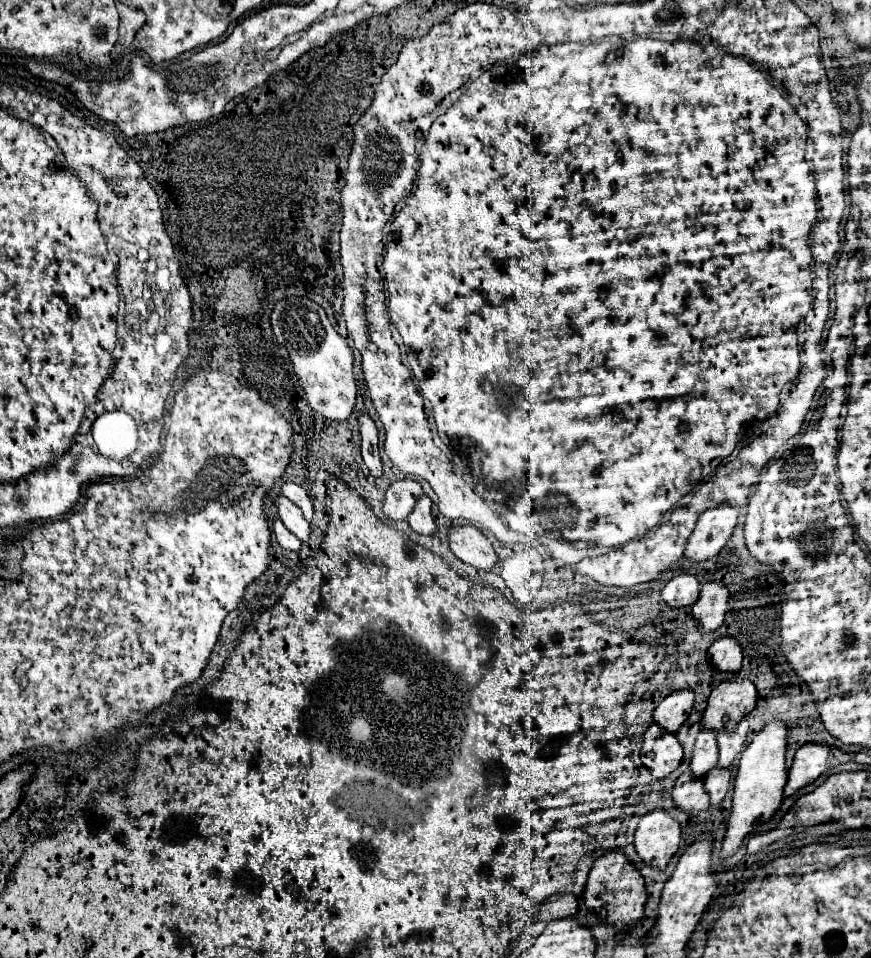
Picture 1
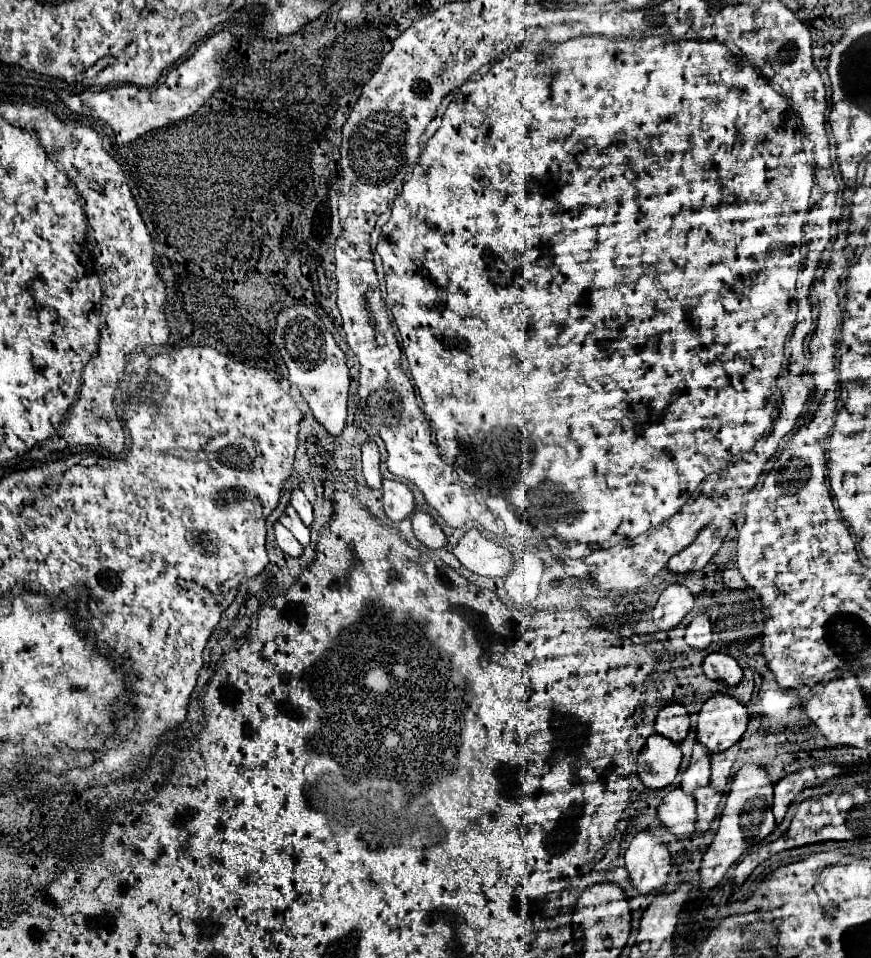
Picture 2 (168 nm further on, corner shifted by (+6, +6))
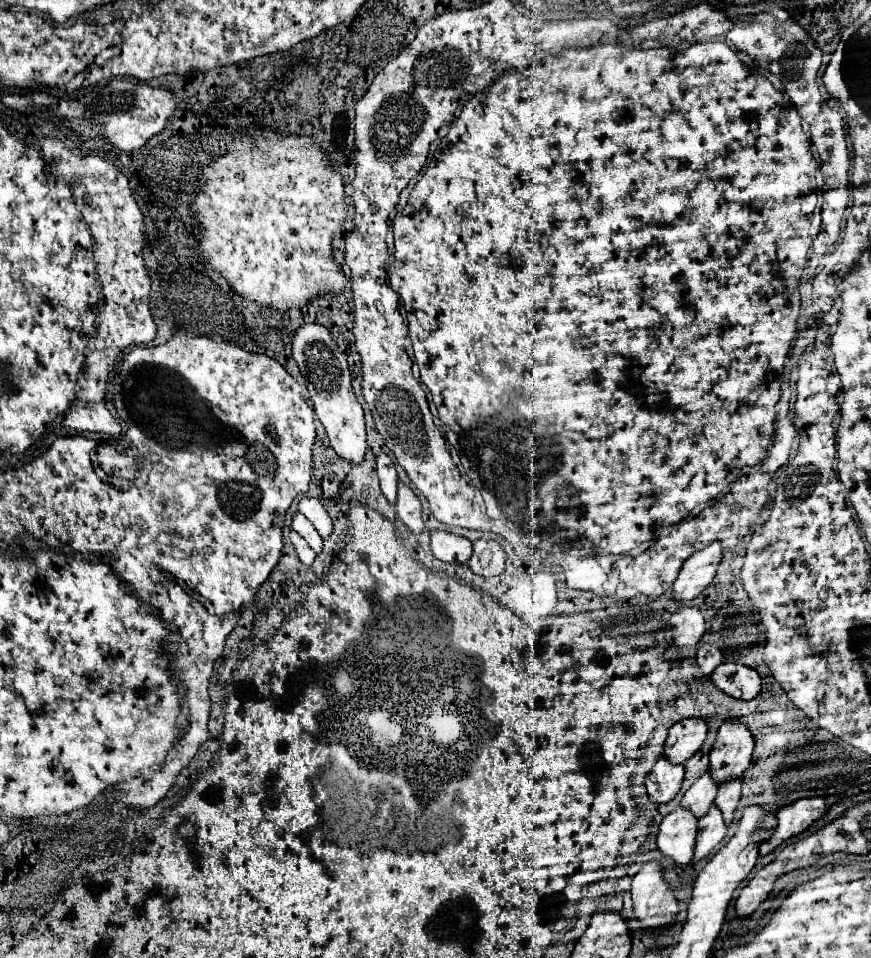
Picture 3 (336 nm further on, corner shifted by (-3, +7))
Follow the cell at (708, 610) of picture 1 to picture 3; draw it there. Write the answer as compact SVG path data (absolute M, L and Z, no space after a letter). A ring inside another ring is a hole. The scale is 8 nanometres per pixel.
M700 641L696 661L702 669L702 675L710 677L712 669L716 669L716 665L720 665L720 661L724 661L724 655L722 655L720 647L714 641Z

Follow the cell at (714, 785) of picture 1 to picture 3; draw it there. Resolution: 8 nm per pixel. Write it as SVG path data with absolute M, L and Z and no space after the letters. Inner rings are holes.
M710 805L710 809L698 819L698 837L696 837L696 849L694 849L694 861L710 855L726 837L726 823L722 819L722 813L716 805Z

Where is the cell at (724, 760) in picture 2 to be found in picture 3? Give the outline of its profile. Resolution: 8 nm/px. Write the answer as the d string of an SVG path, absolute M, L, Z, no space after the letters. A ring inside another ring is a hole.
M734 777L734 779L720 783L714 803L720 807L726 823L730 823L734 819L734 809L738 807L738 801L740 801L740 781L742 781L740 777Z

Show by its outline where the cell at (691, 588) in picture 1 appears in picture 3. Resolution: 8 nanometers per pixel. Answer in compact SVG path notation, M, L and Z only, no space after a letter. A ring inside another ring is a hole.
M680 607L668 619L666 629L670 629L670 643L690 647L702 639L706 631L706 621L698 607Z

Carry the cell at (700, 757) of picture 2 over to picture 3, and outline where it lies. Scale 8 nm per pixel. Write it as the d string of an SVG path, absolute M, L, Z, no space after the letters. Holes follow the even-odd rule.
M706 771L704 775L700 775L694 785L684 793L682 797L682 805L692 809L692 813L696 817L704 815L708 811L708 807L714 803L714 797L718 793L718 785L716 781L712 779L712 773Z

